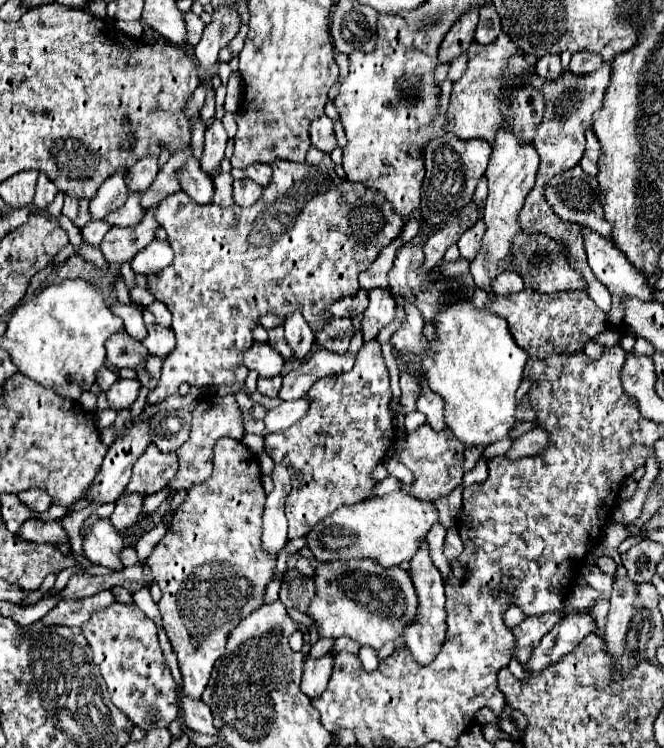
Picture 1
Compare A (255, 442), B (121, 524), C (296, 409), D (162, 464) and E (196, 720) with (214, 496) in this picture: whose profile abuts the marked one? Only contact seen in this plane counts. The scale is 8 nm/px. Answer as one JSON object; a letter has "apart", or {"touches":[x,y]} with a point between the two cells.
{"A":{"touches":[248,448]},"B":"apart","C":"apart","D":"apart","E":{"touches":[189,697]}}

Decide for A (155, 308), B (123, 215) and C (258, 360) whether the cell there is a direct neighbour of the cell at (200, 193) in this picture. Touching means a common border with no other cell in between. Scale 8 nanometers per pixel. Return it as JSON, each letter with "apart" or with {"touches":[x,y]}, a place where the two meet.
{"A":"apart","B":"apart","C":"apart"}

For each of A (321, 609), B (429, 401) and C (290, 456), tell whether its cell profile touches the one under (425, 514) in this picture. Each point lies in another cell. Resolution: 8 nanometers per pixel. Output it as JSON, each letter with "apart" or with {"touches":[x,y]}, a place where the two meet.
{"A":{"touches":[360,559]},"B":"apart","C":{"touches":[335,510]}}

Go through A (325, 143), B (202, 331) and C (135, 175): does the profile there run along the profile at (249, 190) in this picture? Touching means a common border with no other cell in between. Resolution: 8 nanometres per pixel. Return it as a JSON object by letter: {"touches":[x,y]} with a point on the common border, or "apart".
{"A":"apart","B":{"touches":[253,203]},"C":"apart"}

